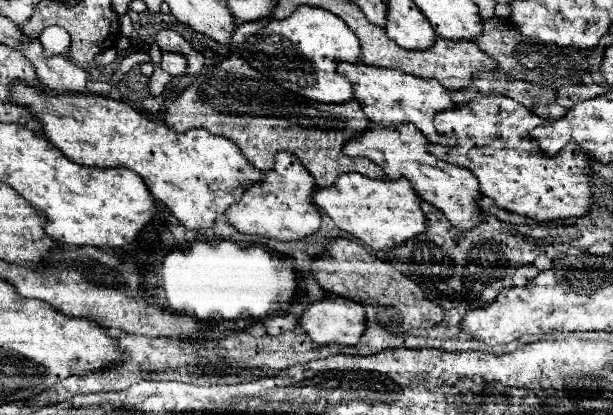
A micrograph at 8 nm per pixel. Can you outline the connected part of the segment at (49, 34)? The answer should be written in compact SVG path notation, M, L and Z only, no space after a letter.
M58 26L44 28L38 40L40 40L46 56L64 54L64 52L70 48L70 36L68 36L62 28L58 28Z

